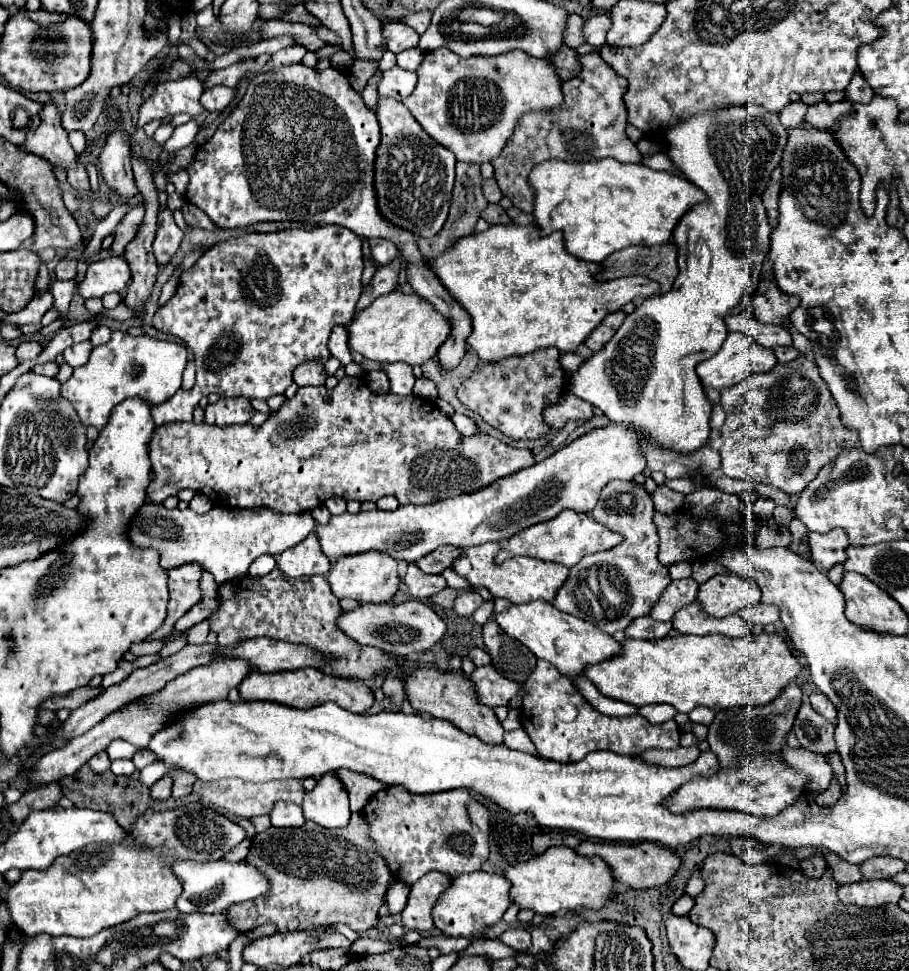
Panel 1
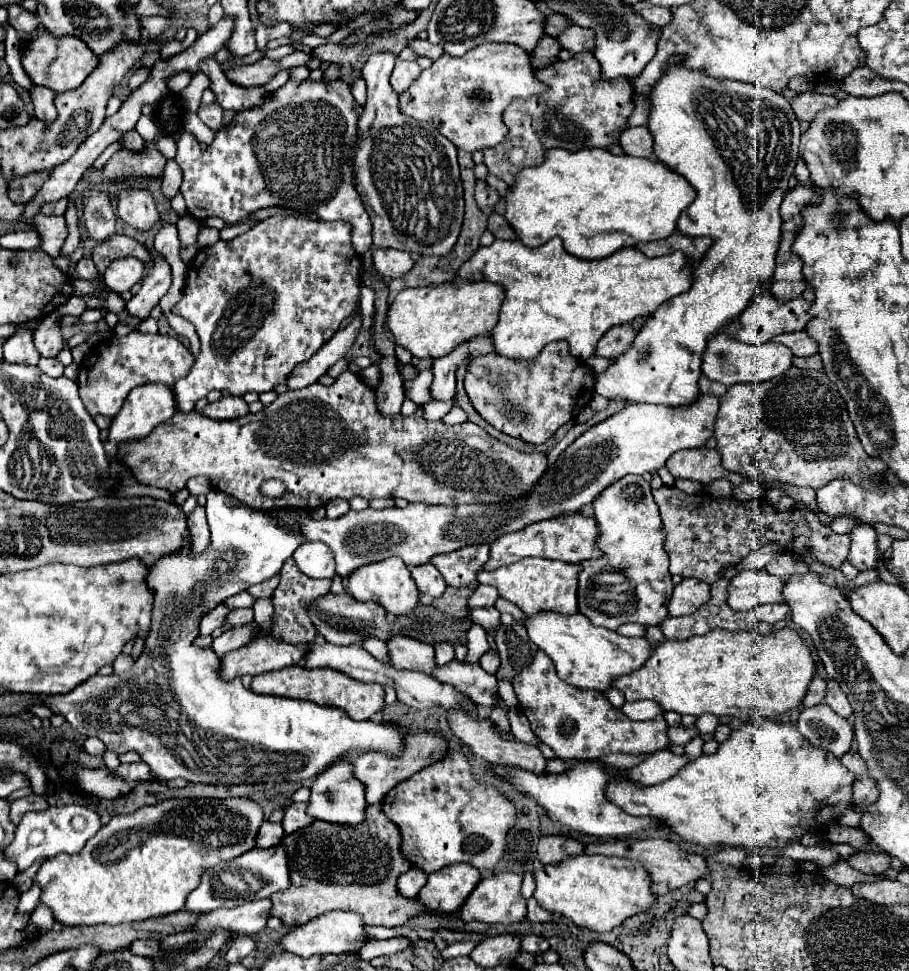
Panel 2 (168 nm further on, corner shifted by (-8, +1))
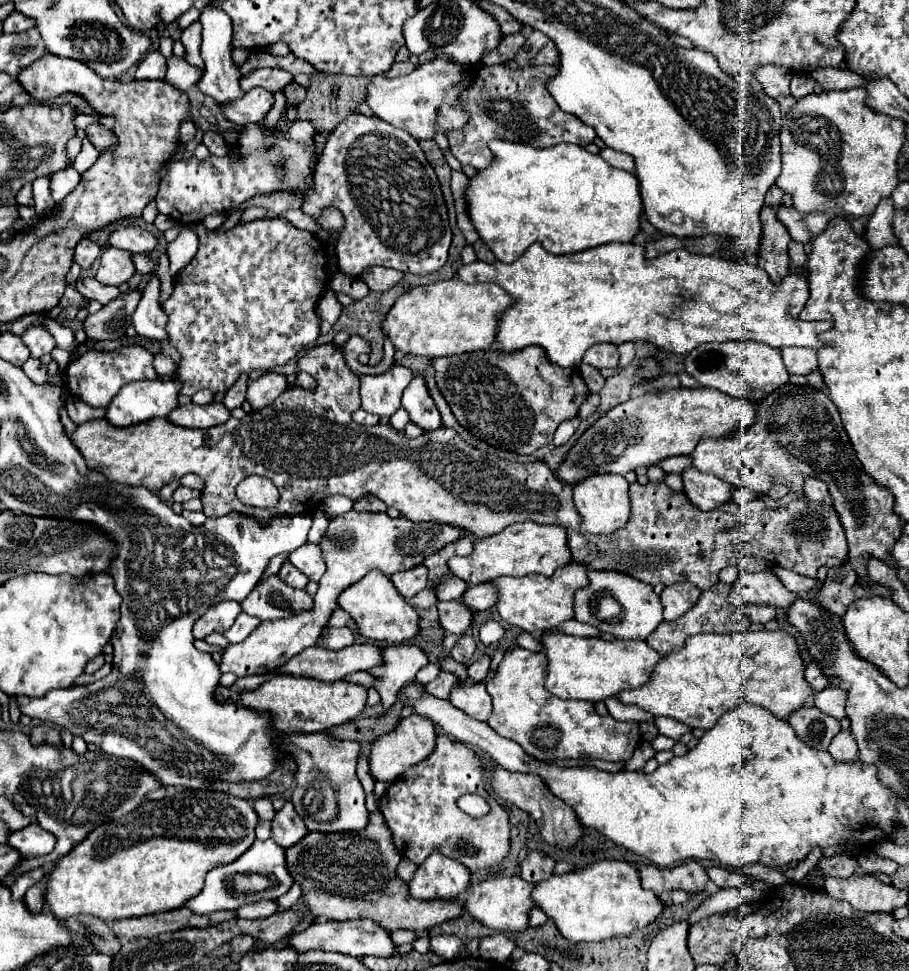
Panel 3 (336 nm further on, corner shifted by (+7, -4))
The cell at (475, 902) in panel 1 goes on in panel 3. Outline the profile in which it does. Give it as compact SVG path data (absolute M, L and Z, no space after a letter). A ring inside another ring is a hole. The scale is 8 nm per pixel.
M497 876L497 878L487 878L479 884L475 884L465 900L465 910L477 918L479 922L483 922L487 928L499 930L499 932L519 932L525 930L529 926L529 910L535 908L533 902L533 892L535 884L529 884L525 880L521 880L519 876Z

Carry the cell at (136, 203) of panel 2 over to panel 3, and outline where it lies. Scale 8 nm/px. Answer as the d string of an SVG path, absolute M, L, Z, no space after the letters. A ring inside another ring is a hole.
M121 226L111 234L109 244L131 254L151 254L157 248L157 238L139 226Z

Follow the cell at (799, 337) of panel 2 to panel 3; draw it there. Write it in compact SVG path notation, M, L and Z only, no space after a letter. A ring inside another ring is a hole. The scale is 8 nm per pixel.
M783 348L783 362L789 374L807 376L817 370L817 352L809 348Z

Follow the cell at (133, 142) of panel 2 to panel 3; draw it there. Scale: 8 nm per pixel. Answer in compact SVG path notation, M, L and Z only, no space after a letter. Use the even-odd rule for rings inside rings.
M91 124L85 128L85 134L89 138L89 142L97 148L99 152L107 150L109 146L115 144L115 134L111 130L101 128L99 124Z

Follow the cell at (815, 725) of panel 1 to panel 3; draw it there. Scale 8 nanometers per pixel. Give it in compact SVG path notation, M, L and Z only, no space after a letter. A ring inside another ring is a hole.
M815 706L799 708L787 718L787 722L795 728L801 740L817 750L827 750L833 736L841 730L841 724L833 716L819 712Z

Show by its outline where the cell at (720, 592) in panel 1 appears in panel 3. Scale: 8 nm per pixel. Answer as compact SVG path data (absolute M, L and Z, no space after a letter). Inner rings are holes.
M757 572L757 574L741 574L731 590L733 602L745 606L745 604L767 604L775 608L789 608L797 594L787 590L781 580L777 580L775 574Z

